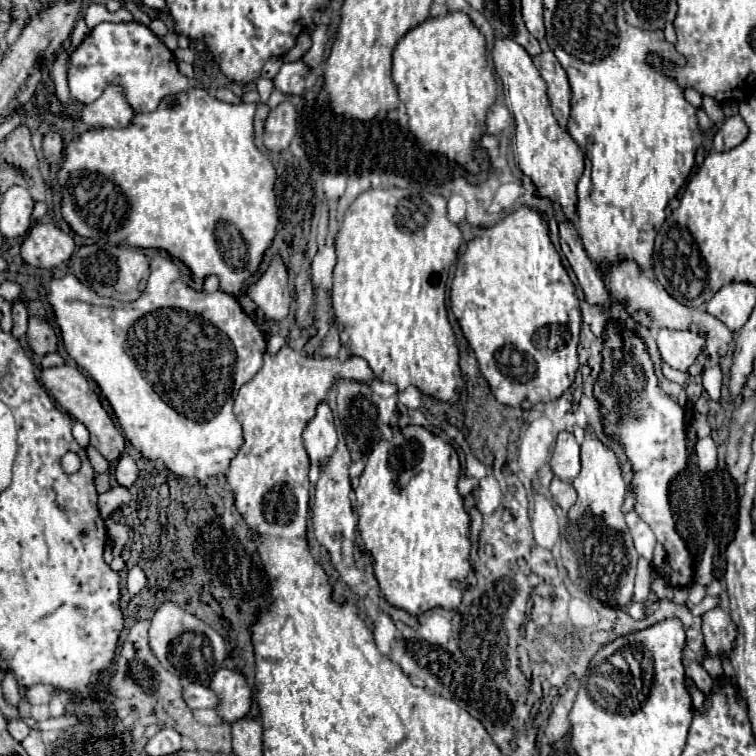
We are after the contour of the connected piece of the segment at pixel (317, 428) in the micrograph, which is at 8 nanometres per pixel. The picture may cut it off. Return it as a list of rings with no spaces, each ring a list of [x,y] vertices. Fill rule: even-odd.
[[[323,401],[317,405],[313,419],[307,423],[303,431],[303,443],[311,461],[325,461],[337,445],[337,433],[333,423],[333,413],[329,405]]]

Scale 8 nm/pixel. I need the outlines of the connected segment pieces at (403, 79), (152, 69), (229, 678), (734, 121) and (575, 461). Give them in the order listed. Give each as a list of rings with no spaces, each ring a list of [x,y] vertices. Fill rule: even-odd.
[[[447,13],[441,17],[431,17],[411,29],[393,51],[393,83],[397,87],[399,99],[407,107],[409,131],[423,145],[423,149],[447,155],[465,171],[477,175],[479,165],[473,159],[475,143],[485,133],[485,115],[495,103],[497,85],[493,69],[485,57],[485,37],[477,31],[471,19],[465,13]]]
[[[99,23],[83,43],[69,57],[69,89],[71,99],[81,103],[93,103],[101,97],[107,85],[119,85],[125,93],[127,103],[135,113],[155,111],[159,101],[171,93],[199,87],[189,77],[181,75],[173,53],[163,41],[141,23]]]
[[[229,669],[217,671],[209,687],[219,697],[217,713],[225,723],[235,723],[237,719],[243,719],[249,713],[251,689],[239,671],[229,671]]]
[[[741,115],[727,117],[725,123],[719,127],[719,131],[713,137],[715,151],[729,151],[729,149],[737,147],[739,143],[745,141],[747,133],[749,133],[749,129],[747,129],[745,121],[741,119]]]
[[[559,433],[555,451],[551,455],[551,471],[561,481],[571,481],[579,475],[581,463],[579,463],[579,443],[575,441],[573,433]]]

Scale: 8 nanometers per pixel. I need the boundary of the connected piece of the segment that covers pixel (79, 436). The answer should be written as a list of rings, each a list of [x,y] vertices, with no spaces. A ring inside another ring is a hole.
[[[75,423],[73,425],[73,437],[75,437],[75,441],[81,447],[87,447],[89,445],[89,431],[87,431],[87,427],[83,423]]]

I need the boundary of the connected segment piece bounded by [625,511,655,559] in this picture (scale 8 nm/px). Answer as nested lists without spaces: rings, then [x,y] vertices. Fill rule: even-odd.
[[[635,511],[627,513],[625,515],[625,521],[627,521],[627,527],[631,531],[631,537],[633,537],[633,543],[635,543],[635,549],[641,557],[645,559],[651,559],[653,557],[653,549],[655,549],[655,535],[653,531],[649,529],[647,523],[643,523]]]

